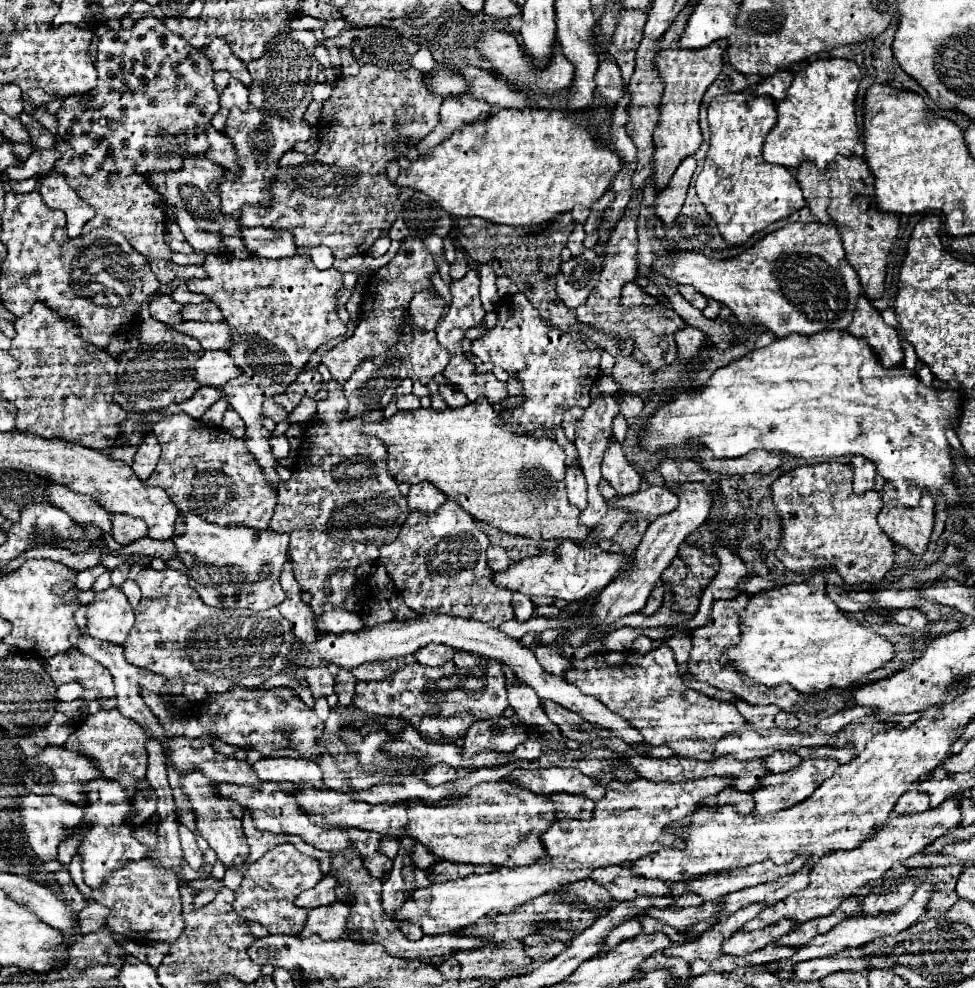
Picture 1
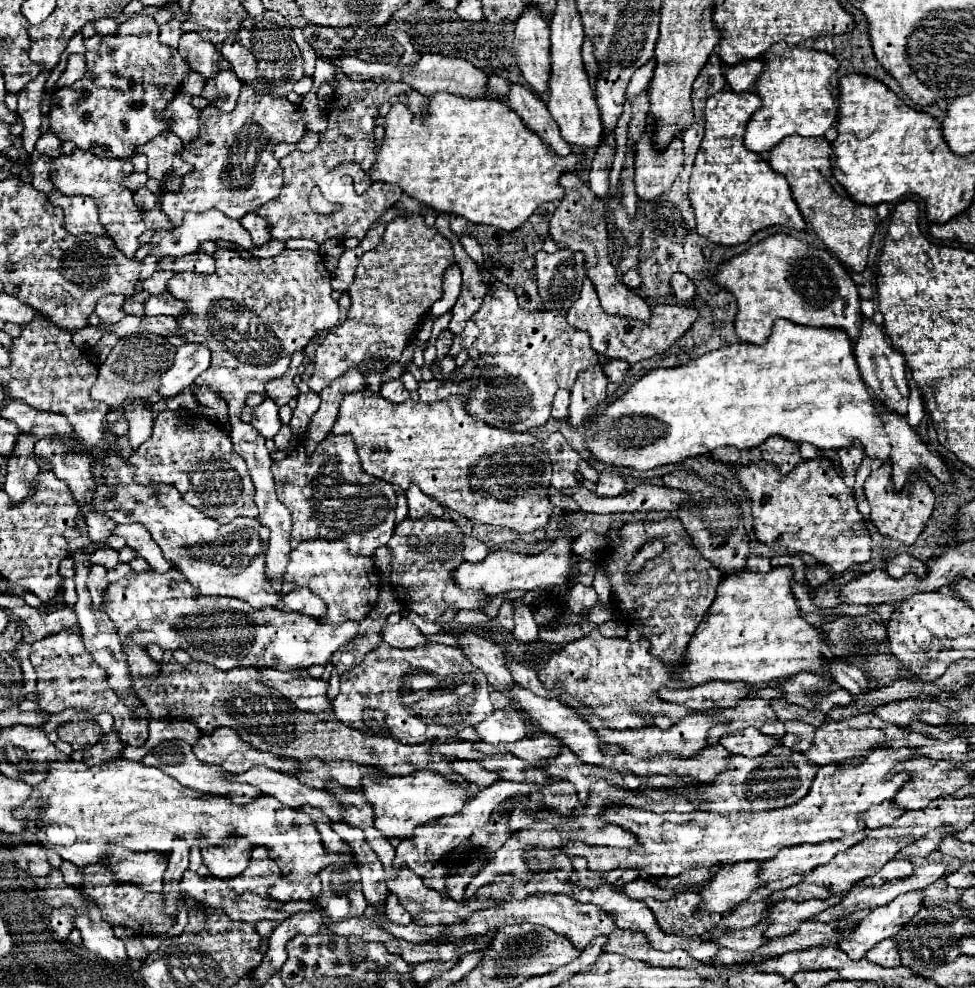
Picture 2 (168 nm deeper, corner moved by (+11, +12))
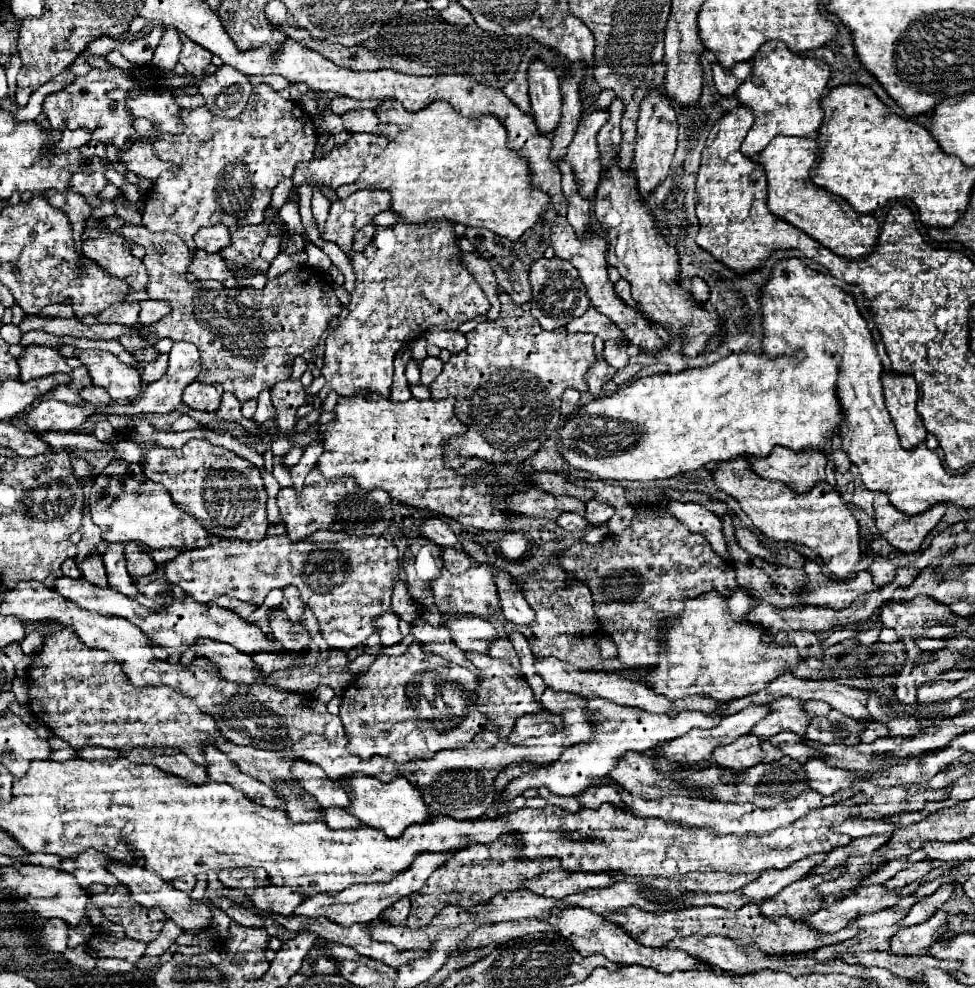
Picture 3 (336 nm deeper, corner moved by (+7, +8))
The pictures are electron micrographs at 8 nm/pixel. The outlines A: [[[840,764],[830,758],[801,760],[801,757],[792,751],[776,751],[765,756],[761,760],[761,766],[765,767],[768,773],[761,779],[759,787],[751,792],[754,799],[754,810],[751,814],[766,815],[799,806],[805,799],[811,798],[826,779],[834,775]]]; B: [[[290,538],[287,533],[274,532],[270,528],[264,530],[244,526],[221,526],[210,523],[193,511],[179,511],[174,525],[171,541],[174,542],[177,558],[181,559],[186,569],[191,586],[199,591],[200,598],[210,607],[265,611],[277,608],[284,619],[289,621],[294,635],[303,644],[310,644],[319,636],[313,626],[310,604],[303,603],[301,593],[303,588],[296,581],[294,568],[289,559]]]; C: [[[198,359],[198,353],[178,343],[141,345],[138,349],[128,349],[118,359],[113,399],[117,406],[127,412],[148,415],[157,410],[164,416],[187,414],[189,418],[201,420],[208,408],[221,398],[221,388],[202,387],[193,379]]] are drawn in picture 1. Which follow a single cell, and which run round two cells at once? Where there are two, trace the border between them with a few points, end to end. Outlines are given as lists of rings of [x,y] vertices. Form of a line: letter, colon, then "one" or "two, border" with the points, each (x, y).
A: two, border (801, 760), (795, 766), (785, 771), (768, 772)
B: two, border (288, 557), (283, 563), (278, 576), (284, 597), (277, 607)
C: two, border (200, 386), (186, 401), (170, 404), (158, 411)

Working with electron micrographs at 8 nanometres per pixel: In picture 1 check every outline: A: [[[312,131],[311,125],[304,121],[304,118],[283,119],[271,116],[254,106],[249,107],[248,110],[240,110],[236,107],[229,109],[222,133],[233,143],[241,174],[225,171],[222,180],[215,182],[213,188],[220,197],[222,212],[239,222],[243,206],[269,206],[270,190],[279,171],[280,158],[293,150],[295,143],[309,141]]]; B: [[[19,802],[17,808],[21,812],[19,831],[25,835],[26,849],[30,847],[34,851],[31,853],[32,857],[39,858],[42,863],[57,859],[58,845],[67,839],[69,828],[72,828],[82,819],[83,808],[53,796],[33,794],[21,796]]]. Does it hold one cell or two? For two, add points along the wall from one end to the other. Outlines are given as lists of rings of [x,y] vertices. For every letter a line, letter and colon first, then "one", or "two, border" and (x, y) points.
A: one
B: one

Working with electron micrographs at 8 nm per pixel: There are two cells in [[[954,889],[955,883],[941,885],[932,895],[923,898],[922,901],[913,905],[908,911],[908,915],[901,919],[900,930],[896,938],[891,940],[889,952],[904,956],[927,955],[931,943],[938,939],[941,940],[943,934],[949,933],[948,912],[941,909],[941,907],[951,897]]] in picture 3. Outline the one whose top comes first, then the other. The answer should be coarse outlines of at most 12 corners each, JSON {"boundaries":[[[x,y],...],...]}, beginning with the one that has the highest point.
{"boundaries":[[[955,883],[941,885],[913,905],[900,929],[935,915],[951,897]],[[941,909],[919,925],[900,929],[890,953],[927,955],[949,933]]]}

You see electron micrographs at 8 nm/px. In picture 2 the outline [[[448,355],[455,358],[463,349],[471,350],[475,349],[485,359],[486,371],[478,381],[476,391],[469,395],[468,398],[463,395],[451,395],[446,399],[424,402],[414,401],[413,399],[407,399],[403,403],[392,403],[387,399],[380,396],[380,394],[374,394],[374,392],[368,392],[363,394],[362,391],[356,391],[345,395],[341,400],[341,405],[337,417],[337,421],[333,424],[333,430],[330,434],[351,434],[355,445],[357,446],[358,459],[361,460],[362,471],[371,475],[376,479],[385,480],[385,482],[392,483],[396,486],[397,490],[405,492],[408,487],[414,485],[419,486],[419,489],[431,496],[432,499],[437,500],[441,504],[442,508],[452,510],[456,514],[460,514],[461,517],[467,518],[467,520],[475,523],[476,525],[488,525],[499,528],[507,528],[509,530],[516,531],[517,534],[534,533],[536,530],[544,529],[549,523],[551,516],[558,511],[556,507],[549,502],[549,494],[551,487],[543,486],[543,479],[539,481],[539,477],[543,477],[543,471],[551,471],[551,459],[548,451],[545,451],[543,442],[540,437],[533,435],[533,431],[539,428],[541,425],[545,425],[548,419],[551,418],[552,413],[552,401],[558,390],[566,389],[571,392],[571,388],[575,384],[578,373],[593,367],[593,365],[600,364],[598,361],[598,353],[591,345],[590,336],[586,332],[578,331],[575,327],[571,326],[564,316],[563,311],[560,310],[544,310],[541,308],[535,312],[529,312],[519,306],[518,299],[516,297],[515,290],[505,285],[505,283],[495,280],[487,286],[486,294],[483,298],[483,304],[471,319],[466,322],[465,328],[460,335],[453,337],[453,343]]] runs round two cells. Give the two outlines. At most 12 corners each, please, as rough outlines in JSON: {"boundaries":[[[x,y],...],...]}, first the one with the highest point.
{"boundaries":[[[495,280],[453,337],[486,371],[472,417],[508,431],[551,418],[600,364],[560,310]],[[345,395],[362,471],[517,534],[558,511],[533,431]]]}

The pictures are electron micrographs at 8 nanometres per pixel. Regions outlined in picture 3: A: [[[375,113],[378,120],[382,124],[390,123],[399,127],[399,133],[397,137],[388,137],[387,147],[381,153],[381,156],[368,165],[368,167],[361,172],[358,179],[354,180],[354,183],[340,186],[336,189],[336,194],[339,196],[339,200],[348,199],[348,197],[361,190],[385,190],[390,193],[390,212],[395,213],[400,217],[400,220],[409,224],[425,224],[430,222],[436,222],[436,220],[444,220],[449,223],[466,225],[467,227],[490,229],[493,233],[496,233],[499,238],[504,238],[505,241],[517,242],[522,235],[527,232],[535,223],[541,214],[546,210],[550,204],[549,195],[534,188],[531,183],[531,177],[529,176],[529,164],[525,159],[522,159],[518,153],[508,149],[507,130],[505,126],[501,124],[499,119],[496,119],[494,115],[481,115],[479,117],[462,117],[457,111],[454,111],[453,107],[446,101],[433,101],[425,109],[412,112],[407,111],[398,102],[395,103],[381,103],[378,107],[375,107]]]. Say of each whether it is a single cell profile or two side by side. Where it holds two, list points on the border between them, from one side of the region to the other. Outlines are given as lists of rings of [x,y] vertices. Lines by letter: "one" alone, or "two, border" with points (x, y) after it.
A: one

